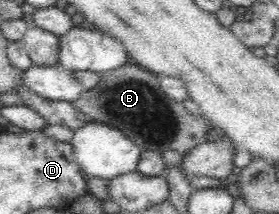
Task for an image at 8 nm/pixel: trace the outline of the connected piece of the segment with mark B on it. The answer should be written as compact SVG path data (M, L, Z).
M126 63L110 70L108 75L100 79L98 87L92 91L83 91L72 104L84 112L90 121L120 129L142 151L175 149L184 156L190 149L206 142L206 133L213 127L206 117L190 114L183 102L169 98L162 90L157 74L146 71L145 67L136 63Z

